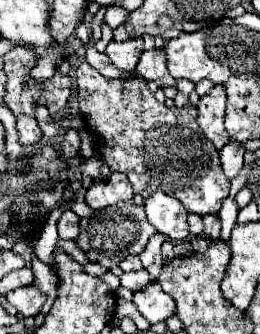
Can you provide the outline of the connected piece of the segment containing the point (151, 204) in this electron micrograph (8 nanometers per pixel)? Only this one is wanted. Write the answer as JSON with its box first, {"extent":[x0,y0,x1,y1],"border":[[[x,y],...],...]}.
{"extent":[145,193,187,241],"border":[[[153,193],[149,199],[145,199],[145,211],[149,223],[159,233],[169,237],[171,241],[187,239],[187,211],[179,199],[167,193]]]}

